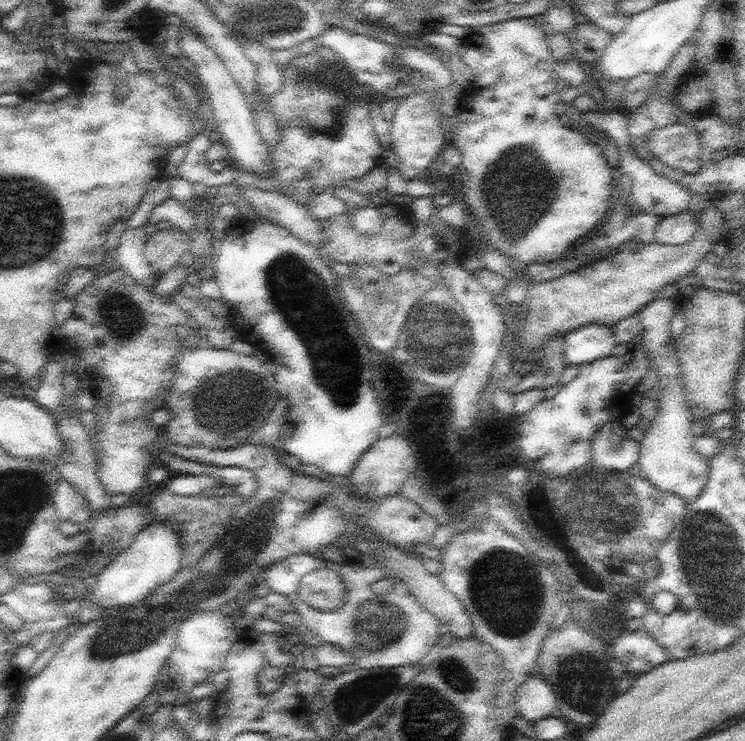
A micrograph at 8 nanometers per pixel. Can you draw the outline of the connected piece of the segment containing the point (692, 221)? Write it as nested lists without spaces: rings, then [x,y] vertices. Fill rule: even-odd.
[[[684,210],[673,216],[660,218],[656,230],[656,241],[659,244],[679,246],[690,243],[700,232],[701,225],[693,214]]]

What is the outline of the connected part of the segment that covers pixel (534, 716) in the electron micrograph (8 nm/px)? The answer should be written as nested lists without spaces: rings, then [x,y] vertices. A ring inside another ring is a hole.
[[[539,666],[532,675],[523,679],[523,684],[516,692],[517,712],[531,725],[550,716],[557,710],[558,704],[552,686],[543,680]]]

